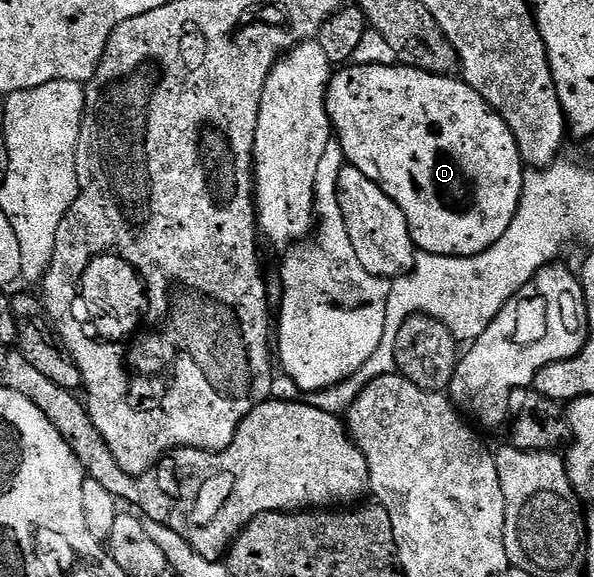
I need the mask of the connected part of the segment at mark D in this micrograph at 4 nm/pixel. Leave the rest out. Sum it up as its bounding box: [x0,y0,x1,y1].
[328,63,527,257]

